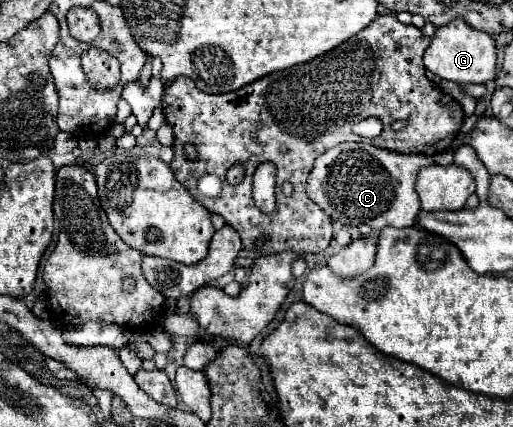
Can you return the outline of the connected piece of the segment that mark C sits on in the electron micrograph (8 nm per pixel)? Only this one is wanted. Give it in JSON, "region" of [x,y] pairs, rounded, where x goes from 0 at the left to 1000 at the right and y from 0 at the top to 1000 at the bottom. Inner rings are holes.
{"region":[[[659,335],[616,372],[596,452],[624,489],[667,527],[698,532],[702,522],[713,522],[733,541],[756,527],[803,532],[819,494],[811,415],[823,391],[842,382],[846,372],[834,363],[780,363],[710,335]]]}

